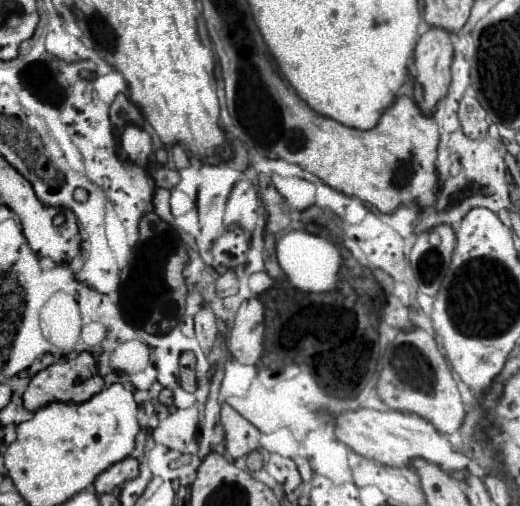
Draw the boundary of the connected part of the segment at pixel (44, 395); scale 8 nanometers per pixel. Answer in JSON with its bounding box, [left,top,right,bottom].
[24,353,104,411]

